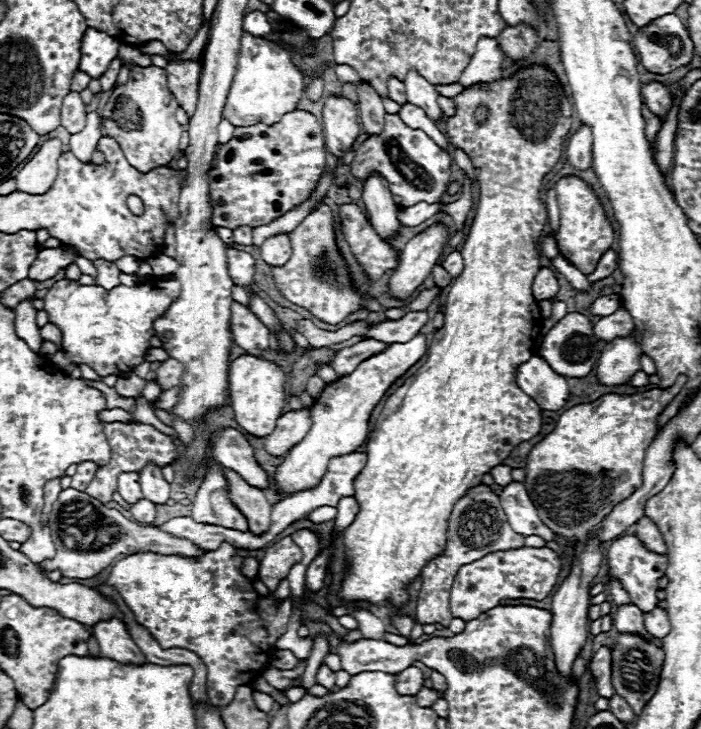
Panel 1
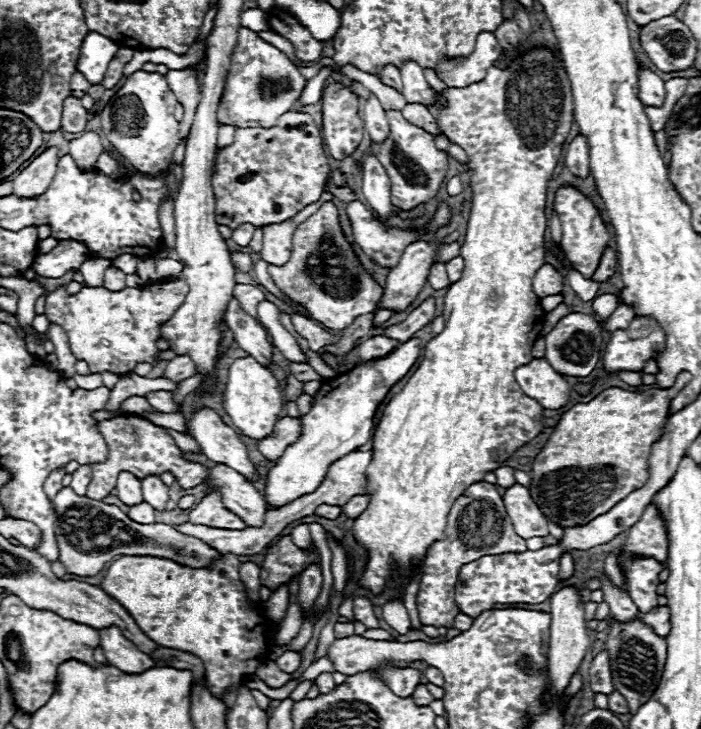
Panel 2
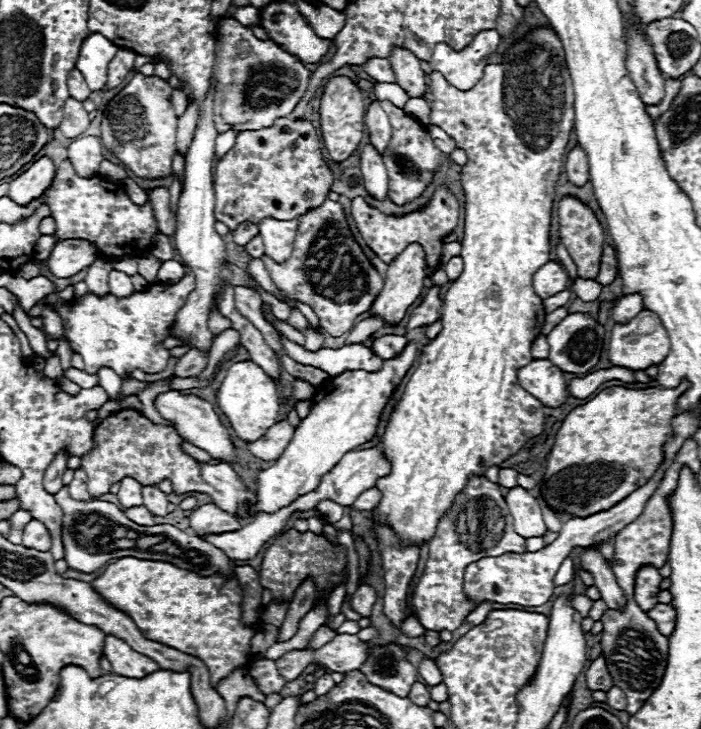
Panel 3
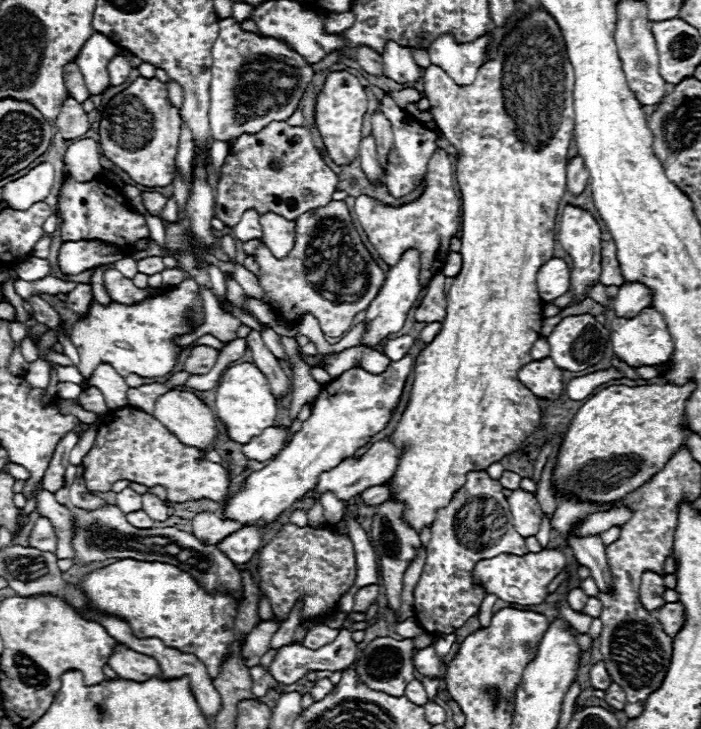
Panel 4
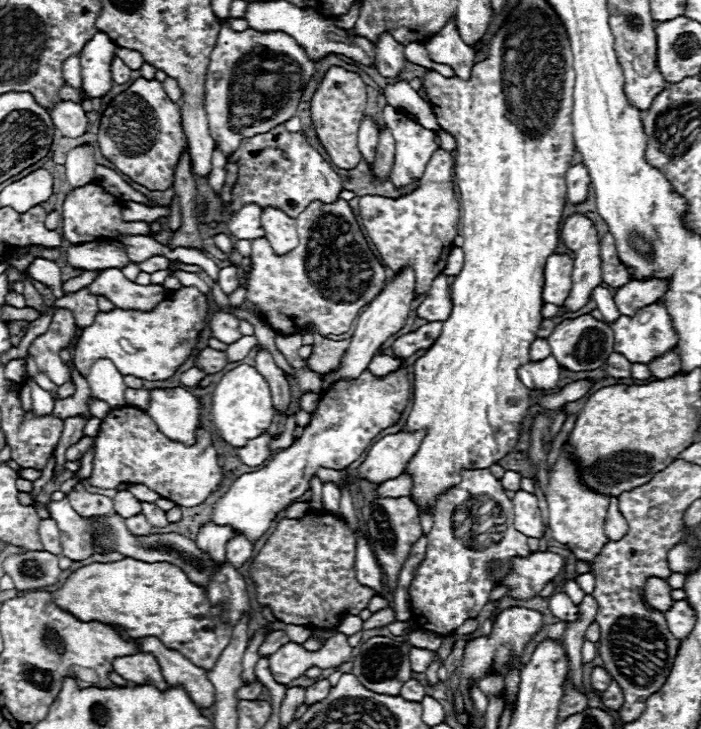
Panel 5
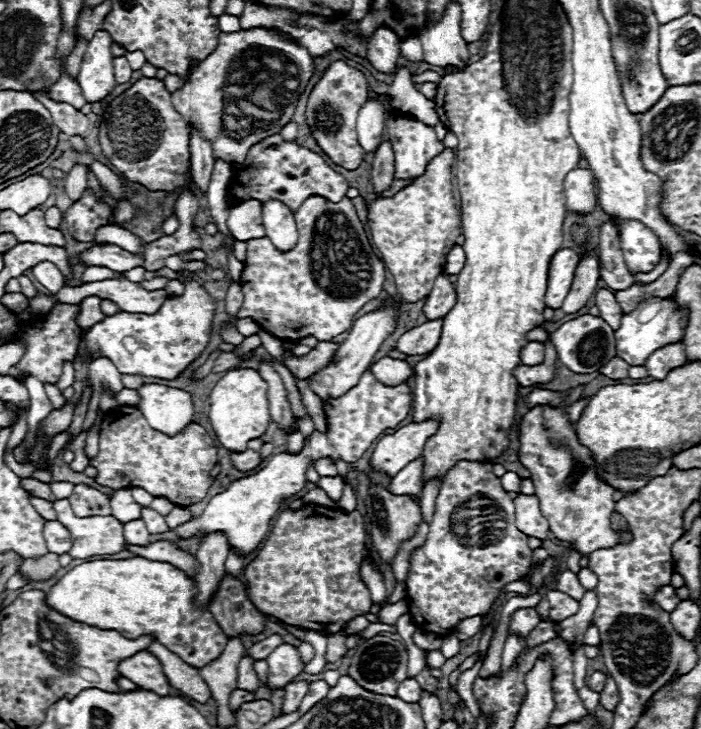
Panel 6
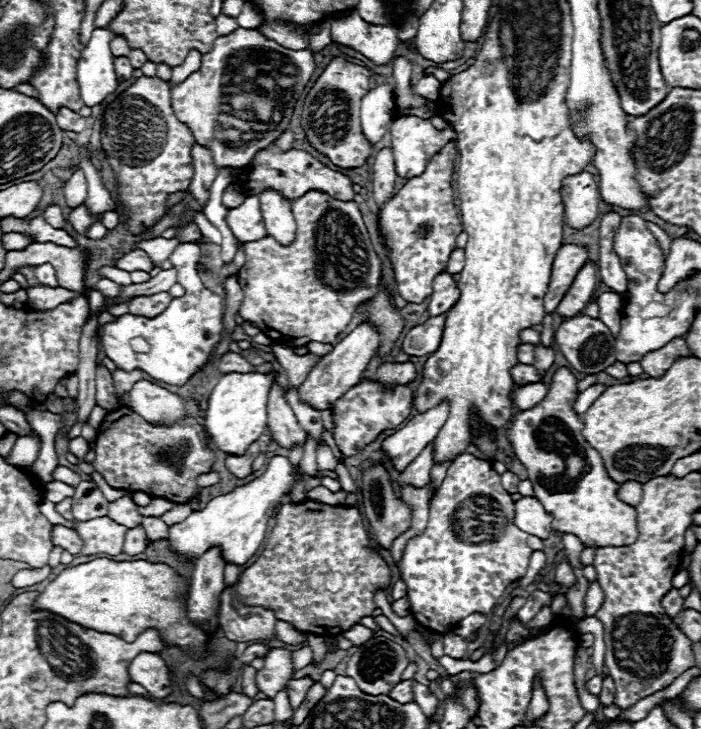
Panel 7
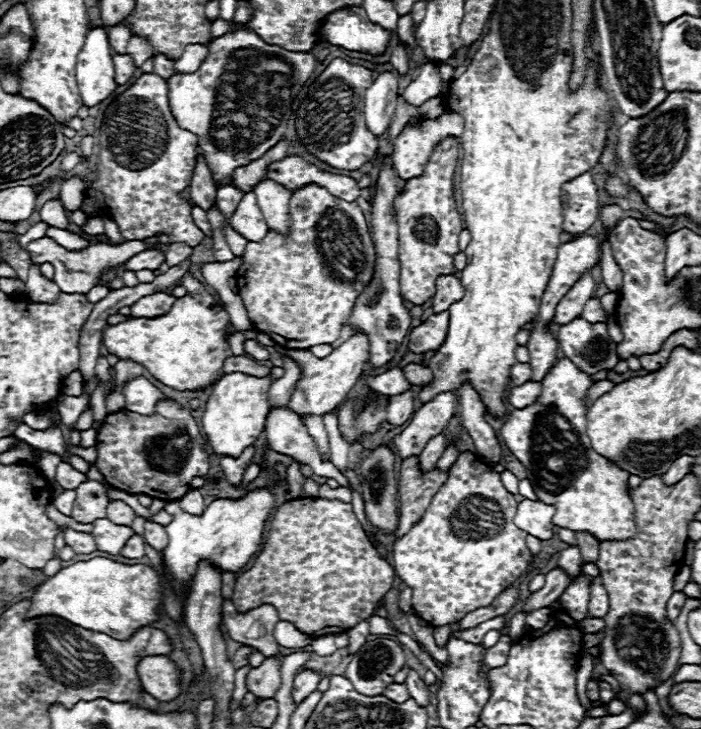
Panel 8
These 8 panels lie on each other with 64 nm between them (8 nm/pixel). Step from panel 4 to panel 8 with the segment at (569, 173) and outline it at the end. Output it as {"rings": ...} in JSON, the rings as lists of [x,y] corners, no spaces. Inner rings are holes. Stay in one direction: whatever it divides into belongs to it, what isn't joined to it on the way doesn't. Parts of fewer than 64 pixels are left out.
{"rings":[[[584,172],[562,188],[562,230],[570,234],[580,234],[588,230],[600,212],[598,206],[598,188],[592,180],[590,172]]]}

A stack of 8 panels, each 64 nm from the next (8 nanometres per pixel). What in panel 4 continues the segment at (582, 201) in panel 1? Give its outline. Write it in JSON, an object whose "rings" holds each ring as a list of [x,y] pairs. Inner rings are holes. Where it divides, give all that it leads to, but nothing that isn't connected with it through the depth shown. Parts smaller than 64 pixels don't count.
{"rings":[[[566,204],[558,222],[558,234],[556,234],[558,242],[562,244],[562,248],[570,254],[572,258],[572,276],[570,276],[570,284],[574,288],[574,302],[578,302],[582,298],[582,292],[586,288],[586,284],[598,282],[600,280],[600,250],[602,250],[602,230],[598,226],[598,222],[594,220],[594,216],[588,210],[582,210],[578,206]]]}

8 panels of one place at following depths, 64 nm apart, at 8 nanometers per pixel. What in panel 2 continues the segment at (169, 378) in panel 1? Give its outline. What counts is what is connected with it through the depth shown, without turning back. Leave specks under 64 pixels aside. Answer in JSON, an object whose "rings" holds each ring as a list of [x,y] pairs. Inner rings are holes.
{"rings":[[[176,356],[166,364],[166,370],[164,370],[162,378],[182,382],[190,376],[194,376],[194,362],[188,356]]]}

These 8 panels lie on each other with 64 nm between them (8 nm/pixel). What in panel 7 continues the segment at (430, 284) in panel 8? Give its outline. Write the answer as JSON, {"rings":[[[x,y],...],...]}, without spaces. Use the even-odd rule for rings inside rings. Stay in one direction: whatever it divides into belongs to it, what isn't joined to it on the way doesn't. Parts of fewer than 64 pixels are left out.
{"rings":[[[448,142],[442,152],[432,156],[424,174],[410,178],[394,198],[384,202],[378,212],[378,226],[384,244],[388,246],[396,286],[406,302],[420,304],[432,294],[432,280],[446,270],[450,252],[456,248],[456,236],[462,232],[452,192],[456,154],[456,144]]]}

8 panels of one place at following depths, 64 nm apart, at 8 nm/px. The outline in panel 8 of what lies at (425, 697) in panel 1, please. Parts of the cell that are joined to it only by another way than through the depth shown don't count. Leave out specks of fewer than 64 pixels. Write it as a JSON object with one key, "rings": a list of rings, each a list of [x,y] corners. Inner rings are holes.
{"rings":[[[402,682],[402,684],[390,684],[390,686],[384,690],[384,696],[390,698],[390,700],[394,700],[394,702],[406,702],[406,700],[410,698],[408,688],[406,688],[404,682]]]}

